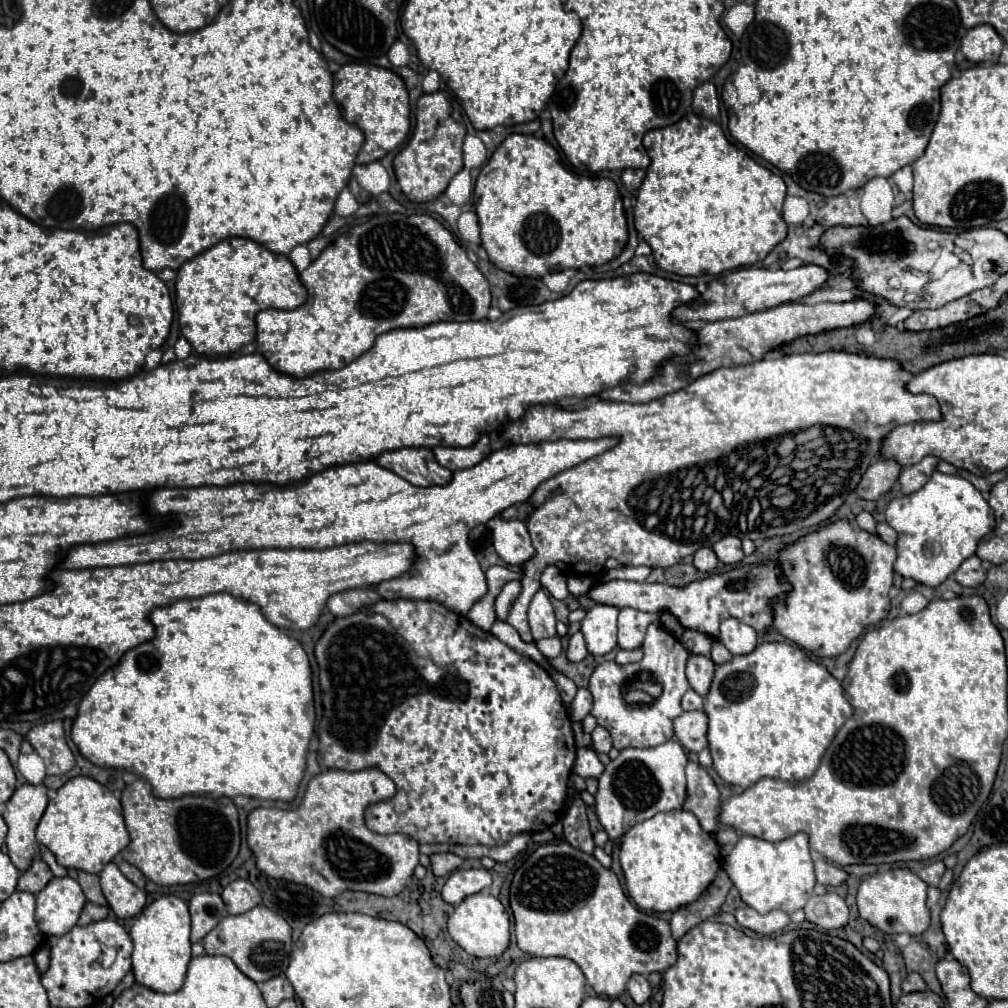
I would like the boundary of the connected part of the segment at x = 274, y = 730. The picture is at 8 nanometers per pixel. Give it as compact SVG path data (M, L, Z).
M214 593L198 599L182 599L172 605L154 609L150 619L156 625L156 637L130 649L118 665L110 667L106 673L98 677L98 681L90 687L90 691L80 701L78 717L74 719L72 725L72 741L76 743L78 751L98 767L128 769L148 779L154 795L164 799L184 797L184 795L208 795L208 797L246 795L246 797L268 799L268 801L286 801L286 803L292 801L304 777L306 751L308 751L310 737L314 733L314 719L316 719L314 697L312 697L312 669L302 645L296 639L282 633L272 623L268 623L258 605L236 599L230 593Z

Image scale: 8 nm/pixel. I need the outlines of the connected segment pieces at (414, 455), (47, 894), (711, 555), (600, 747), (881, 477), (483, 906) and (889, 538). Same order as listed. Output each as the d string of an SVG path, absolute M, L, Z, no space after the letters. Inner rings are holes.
M406 447L380 453L374 461L418 487L446 485L452 479L452 471L442 467L428 447Z
M52 877L36 897L36 923L46 937L68 933L86 903L82 887L72 877Z
M702 547L694 553L694 567L698 571L704 571L704 573L710 573L718 567L718 557L716 553L710 549L710 547Z
M596 725L596 729L592 731L592 745L594 745L596 751L600 751L600 753L608 753L608 751L612 749L610 733L608 733L604 727Z
M880 459L868 467L860 485L856 487L856 493L862 499L880 499L898 481L900 473L902 473L902 467L898 461L894 461L894 459L882 461Z
M476 893L454 907L454 913L448 917L448 933L474 957L500 957L510 943L510 917L496 897L490 893Z
M878 523L878 535L880 535L880 539L886 541L888 545L896 545L896 541L898 541L896 531L894 531L888 523Z

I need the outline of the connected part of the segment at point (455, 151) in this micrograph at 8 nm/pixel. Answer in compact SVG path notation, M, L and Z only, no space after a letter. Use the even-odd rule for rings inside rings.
M436 91L430 95L422 95L416 103L416 127L414 133L408 141L408 145L394 157L394 173L396 179L400 183L402 193L416 203L424 203L424 201L432 201L436 199L440 193L444 193L444 189L448 187L448 181L462 169L462 143L466 137L466 127L462 123L462 111L460 105L456 101L450 101L450 97L446 97L444 91Z

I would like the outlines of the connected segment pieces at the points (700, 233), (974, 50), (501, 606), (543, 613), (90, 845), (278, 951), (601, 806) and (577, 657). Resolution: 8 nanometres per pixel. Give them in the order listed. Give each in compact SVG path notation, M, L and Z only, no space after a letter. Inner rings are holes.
M690 113L690 117L680 119L676 125L668 125L662 129L652 129L644 135L644 147L648 157L652 159L650 167L646 169L646 179L642 181L640 189L638 189L638 197L636 197L636 207L634 207L634 225L638 235L652 247L652 255L654 261L660 269L676 273L676 275L702 275L702 273L710 273L710 275L720 275L724 271L730 269L738 269L738 267L746 267L746 265L754 265L760 263L784 237L786 237L786 223L782 219L782 203L786 199L786 185L782 181L782 177L774 175L772 171L768 171L766 167L758 165L752 157L748 157L742 149L738 149L734 143L730 143L722 131L720 125L716 125L710 119L698 117L694 113Z
M978 25L968 29L968 33L962 39L960 51L970 59L972 63L996 63L1002 51L1002 37L996 33L990 25Z
M510 581L502 587L502 591L496 597L496 619L498 621L506 621L510 607L518 595L520 595L520 581Z
M540 589L534 595L530 609L528 609L528 621L530 621L534 641L544 639L544 637L558 637L554 609L552 609L552 603L550 603L548 595L544 593L544 589Z
M72 777L48 803L38 827L36 841L46 845L62 867L100 873L128 843L128 831L122 817L120 799L90 777Z
M256 905L254 909L250 909L242 915L224 917L216 925L216 929L212 929L204 937L202 945L208 955L230 957L244 975L248 975L252 981L260 983L260 981L272 979L276 975L284 975L284 971L288 969L290 953L292 953L292 927L278 913L270 911L264 905Z
M666 741L650 749L622 749L600 775L596 793L596 815L610 839L622 837L632 825L646 821L660 811L680 809L686 797L686 763L688 757L678 741Z
M578 631L578 633L574 633L574 635L570 637L570 645L568 645L566 655L568 655L568 659L570 659L570 661L574 661L574 663L582 661L582 659L588 655L586 641L584 641L584 635L582 635L580 631Z

